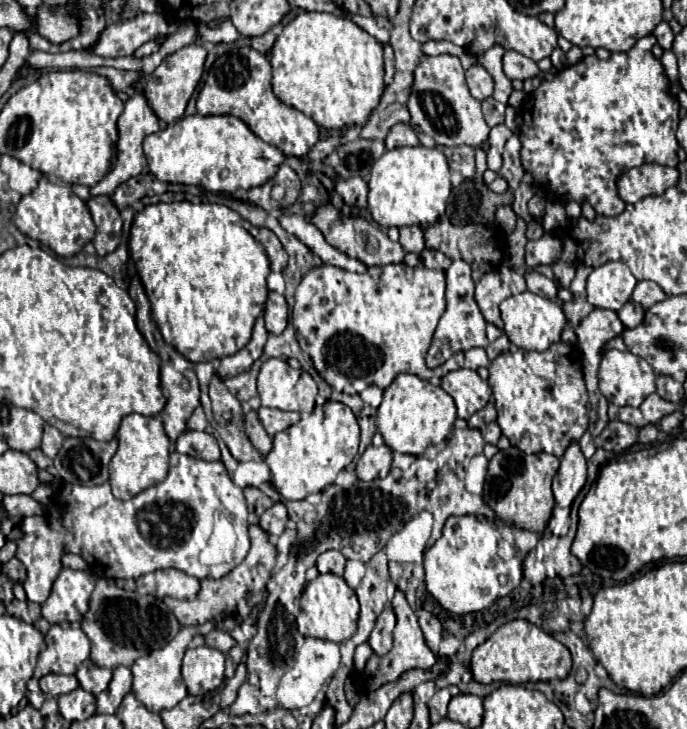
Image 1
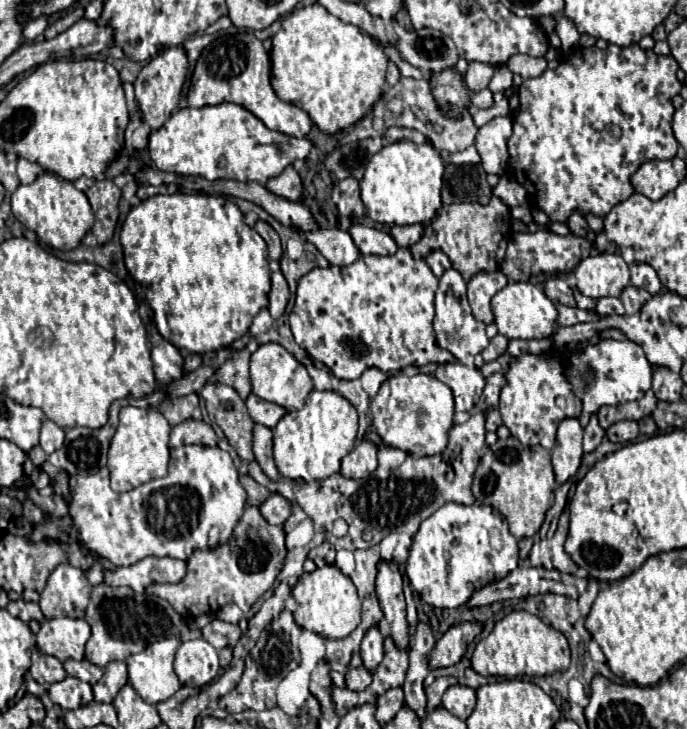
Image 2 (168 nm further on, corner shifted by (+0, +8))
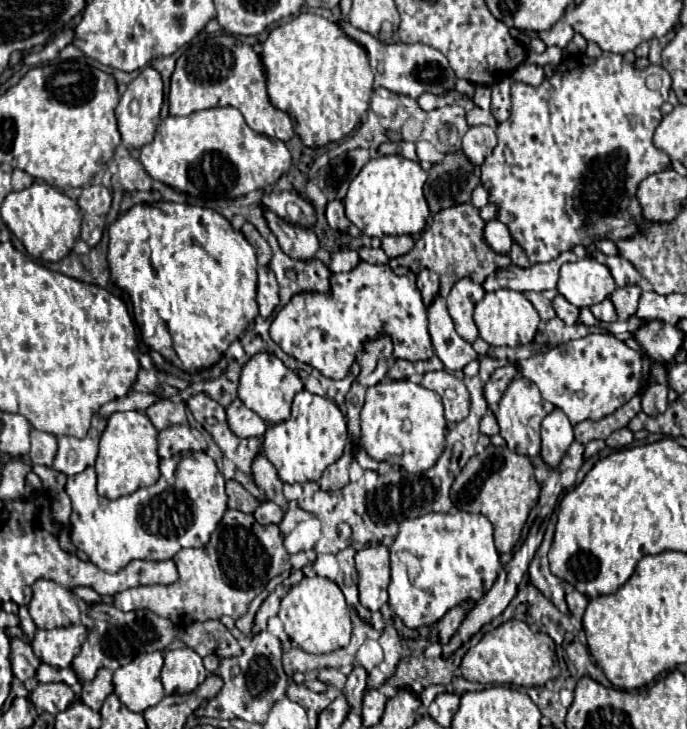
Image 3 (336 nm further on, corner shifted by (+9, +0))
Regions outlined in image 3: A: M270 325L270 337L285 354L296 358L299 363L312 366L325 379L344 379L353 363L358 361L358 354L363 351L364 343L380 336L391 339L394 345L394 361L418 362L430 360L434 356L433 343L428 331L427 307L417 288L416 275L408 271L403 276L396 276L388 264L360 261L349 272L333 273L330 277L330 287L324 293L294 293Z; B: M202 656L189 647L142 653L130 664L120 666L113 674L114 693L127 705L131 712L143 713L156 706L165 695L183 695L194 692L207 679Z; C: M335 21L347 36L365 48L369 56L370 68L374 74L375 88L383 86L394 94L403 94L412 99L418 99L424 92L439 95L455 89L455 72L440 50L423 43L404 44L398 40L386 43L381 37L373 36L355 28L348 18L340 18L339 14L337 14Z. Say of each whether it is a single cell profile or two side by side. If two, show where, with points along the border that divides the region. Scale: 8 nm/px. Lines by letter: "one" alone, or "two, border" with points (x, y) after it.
A: one
B: two, border (164, 651), (159, 675), (163, 691), (166, 694)
C: one

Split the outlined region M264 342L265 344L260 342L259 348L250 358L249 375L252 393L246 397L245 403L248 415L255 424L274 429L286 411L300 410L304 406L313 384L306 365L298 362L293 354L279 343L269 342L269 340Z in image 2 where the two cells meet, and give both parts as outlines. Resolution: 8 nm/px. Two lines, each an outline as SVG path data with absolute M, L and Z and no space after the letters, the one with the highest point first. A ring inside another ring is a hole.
M269 340L264 342L265 344L260 342L259 348L251 355L249 362L252 393L262 400L278 404L287 411L300 410L313 389L312 379L306 370L306 365L298 362L293 354L290 354L279 343L269 342Z
M250 393L245 400L248 415L255 424L262 424L266 428L274 429L280 418L286 414L286 409L281 408L278 404L262 400L254 393Z

